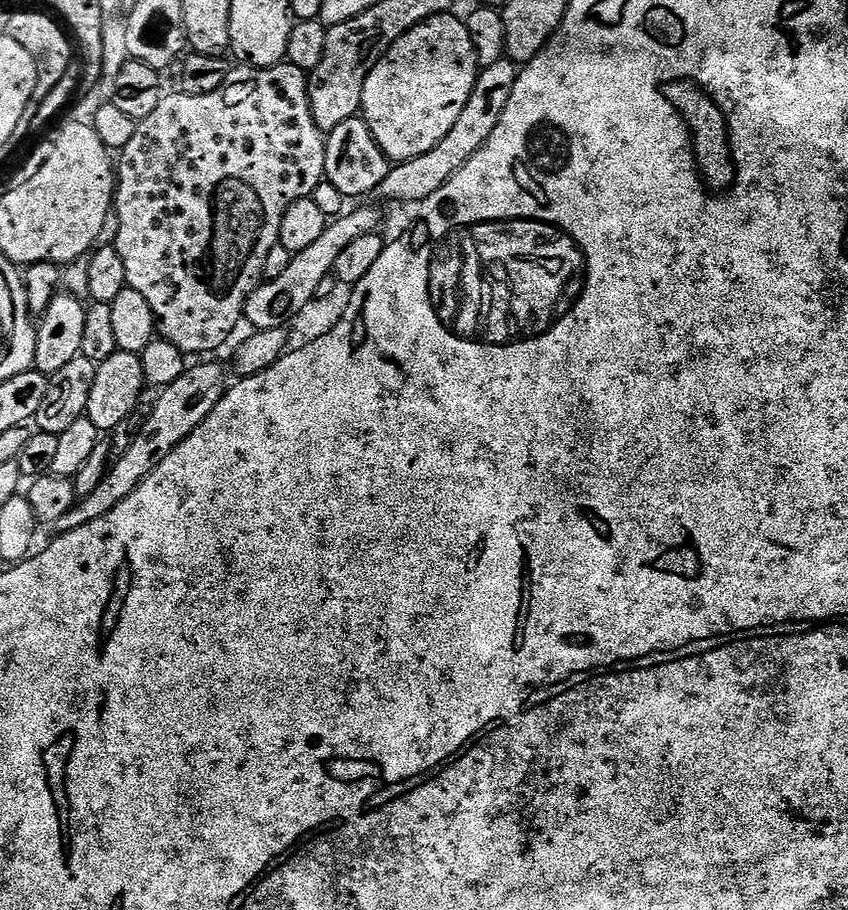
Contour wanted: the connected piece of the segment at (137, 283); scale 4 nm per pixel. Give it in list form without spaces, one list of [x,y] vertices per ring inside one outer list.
[[[287,62],[275,64],[273,68],[233,67],[226,82],[210,94],[195,96],[183,90],[175,91],[165,94],[162,102],[158,102],[158,107],[151,114],[146,114],[146,118],[138,121],[134,138],[130,138],[130,142],[126,142],[126,146],[119,149],[114,197],[119,231],[114,247],[118,254],[122,254],[122,262],[126,265],[128,287],[138,290],[138,294],[142,294],[146,302],[150,302],[159,335],[186,354],[204,354],[222,347],[231,338],[232,331],[242,324],[244,304],[248,296],[262,283],[266,254],[270,254],[272,247],[279,241],[282,214],[286,214],[286,210],[294,202],[309,199],[312,191],[325,179],[326,136],[314,122],[308,97],[308,76],[298,70],[298,66]]]

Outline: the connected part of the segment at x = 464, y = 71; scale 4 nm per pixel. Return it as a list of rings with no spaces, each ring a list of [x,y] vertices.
[[[456,14],[435,16],[402,34],[402,38],[398,38],[398,42],[394,42],[394,46],[390,46],[390,50],[379,57],[370,70],[360,103],[362,119],[370,126],[370,134],[374,134],[378,146],[389,160],[413,160],[434,150],[434,146],[438,146],[446,134],[450,134],[454,122],[458,122],[458,114],[466,110],[466,102],[470,102],[480,70],[468,25]]]

